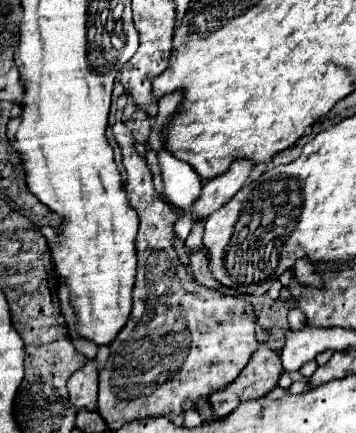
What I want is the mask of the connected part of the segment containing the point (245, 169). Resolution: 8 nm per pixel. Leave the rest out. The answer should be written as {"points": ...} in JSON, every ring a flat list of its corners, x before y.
{"points":[[238,159,236,163,232,163,230,171,226,171,224,175,210,179,204,183,200,197,194,201,192,205,192,219,194,221,204,221,208,215,212,215,218,207,226,205,248,181,252,169,256,165,252,161,246,159]]}

